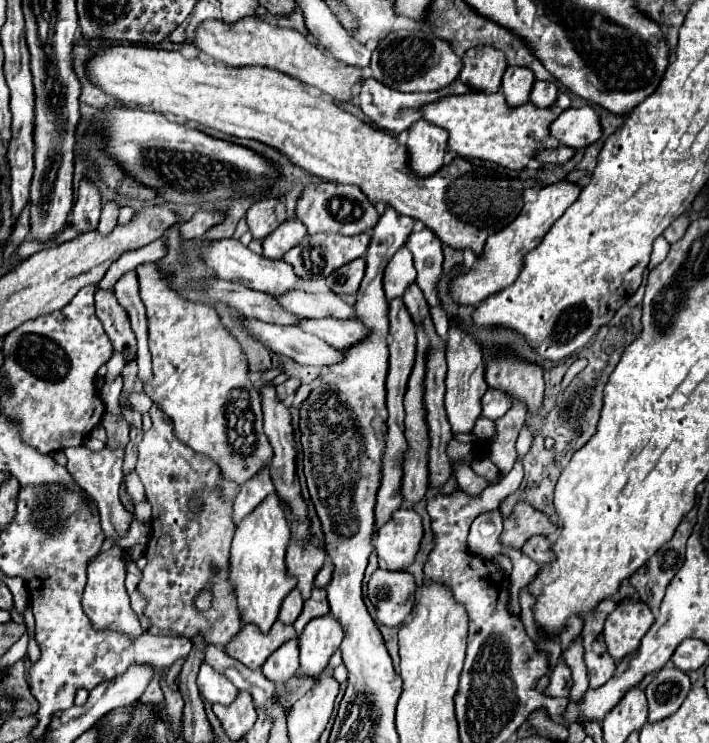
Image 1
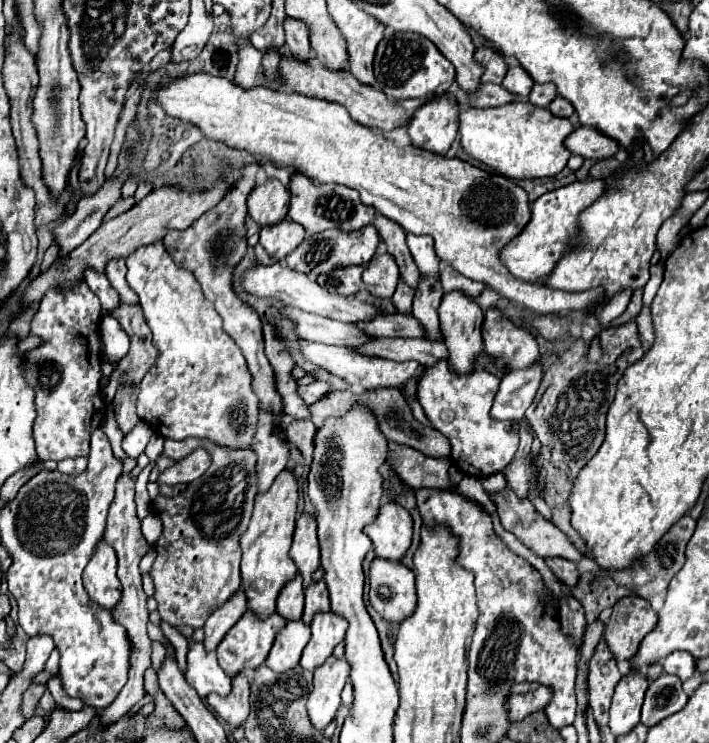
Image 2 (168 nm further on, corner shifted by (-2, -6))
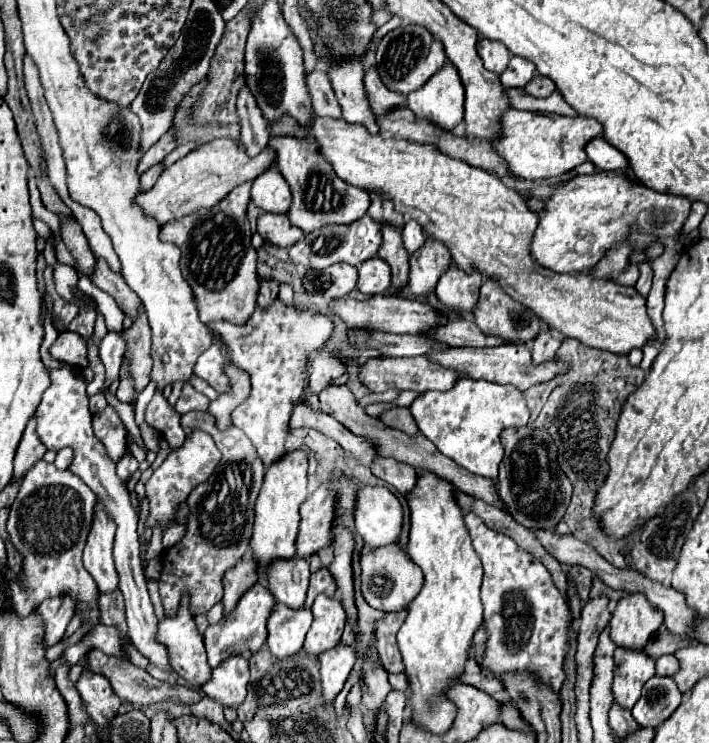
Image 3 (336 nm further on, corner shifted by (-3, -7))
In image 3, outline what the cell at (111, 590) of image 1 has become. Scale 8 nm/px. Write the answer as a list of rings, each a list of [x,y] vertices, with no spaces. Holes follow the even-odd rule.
[[[97,504],[95,520],[83,552],[83,564],[87,572],[93,576],[101,594],[111,594],[113,590],[117,590],[117,584],[119,584],[113,554],[111,554],[113,536],[115,536],[115,524]]]

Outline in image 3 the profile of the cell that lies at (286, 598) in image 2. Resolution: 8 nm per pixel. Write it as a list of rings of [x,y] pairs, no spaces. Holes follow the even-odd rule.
[[[303,558],[293,560],[277,560],[267,570],[267,582],[269,590],[275,596],[279,604],[285,604],[287,608],[303,608],[309,584],[309,562]]]

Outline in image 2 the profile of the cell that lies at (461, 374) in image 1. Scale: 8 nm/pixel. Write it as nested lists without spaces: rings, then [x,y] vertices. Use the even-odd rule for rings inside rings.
[[[450,291],[442,297],[442,303],[438,307],[438,315],[440,315],[440,327],[442,327],[442,335],[444,335],[444,343],[448,345],[450,351],[450,365],[456,373],[470,373],[474,367],[474,359],[476,355],[482,351],[482,335],[480,335],[480,327],[484,321],[484,311],[478,307],[478,303],[464,295],[462,291]]]

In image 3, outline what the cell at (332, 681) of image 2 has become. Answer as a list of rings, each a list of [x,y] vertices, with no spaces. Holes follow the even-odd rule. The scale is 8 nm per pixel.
[[[337,644],[329,652],[319,654],[321,662],[321,688],[323,688],[323,704],[329,704],[343,690],[345,680],[355,664],[355,652],[351,646]]]

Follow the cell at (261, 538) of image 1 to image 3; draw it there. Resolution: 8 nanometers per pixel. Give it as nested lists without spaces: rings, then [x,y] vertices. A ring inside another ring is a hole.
[[[301,450],[287,452],[277,464],[269,466],[265,472],[265,482],[261,486],[255,504],[255,524],[253,538],[249,542],[249,554],[255,560],[259,574],[265,574],[269,564],[275,560],[295,558],[295,538],[299,530],[299,506],[307,498],[307,454]]]

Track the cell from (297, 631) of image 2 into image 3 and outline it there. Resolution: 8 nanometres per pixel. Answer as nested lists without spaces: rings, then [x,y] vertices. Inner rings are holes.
[[[275,604],[275,610],[267,624],[269,652],[279,660],[295,656],[303,648],[303,640],[307,630],[311,628],[311,622],[311,610],[291,610],[283,604]]]

